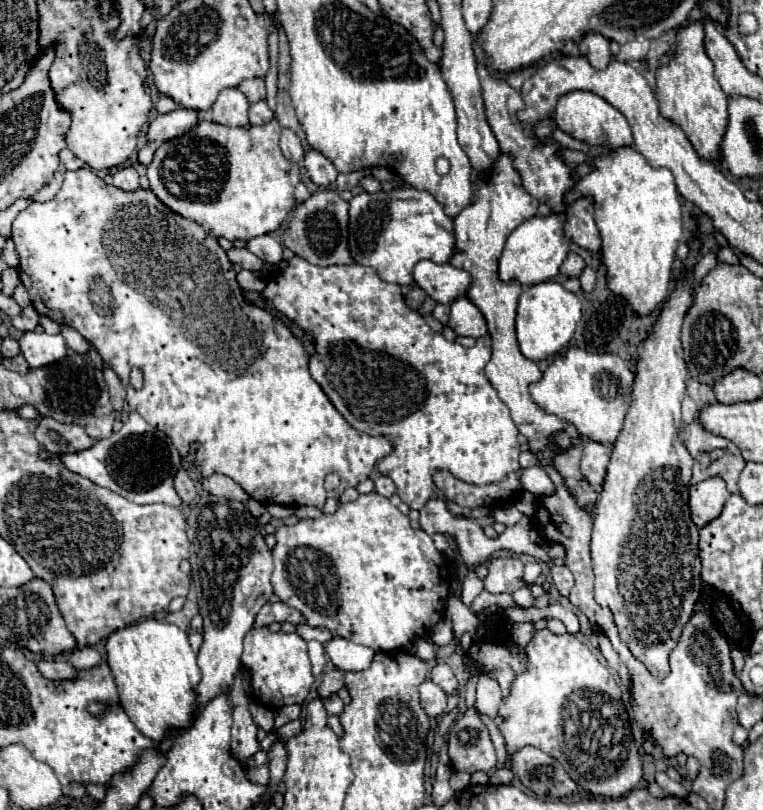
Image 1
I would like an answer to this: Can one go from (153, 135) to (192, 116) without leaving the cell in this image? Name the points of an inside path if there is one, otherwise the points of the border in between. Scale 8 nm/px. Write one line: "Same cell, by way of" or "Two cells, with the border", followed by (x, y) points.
Same cell, by way of (157, 128)

